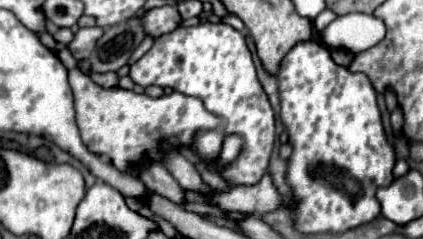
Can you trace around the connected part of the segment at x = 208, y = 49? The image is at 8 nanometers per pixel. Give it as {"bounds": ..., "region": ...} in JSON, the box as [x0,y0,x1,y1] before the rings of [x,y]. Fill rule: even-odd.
{"bounds":[129,22,275,184],"region":[[[203,22],[197,26],[177,28],[165,36],[155,38],[153,48],[137,60],[129,76],[135,84],[147,88],[157,84],[161,88],[169,86],[181,94],[197,96],[203,100],[205,108],[225,120],[225,132],[203,132],[195,138],[193,150],[211,162],[219,156],[221,142],[225,134],[241,134],[245,140],[243,152],[237,162],[221,168],[221,176],[231,184],[257,184],[269,168],[269,158],[275,140],[275,118],[267,94],[263,92],[257,72],[251,60],[251,52],[247,50],[245,38],[241,32],[227,24]]]}

